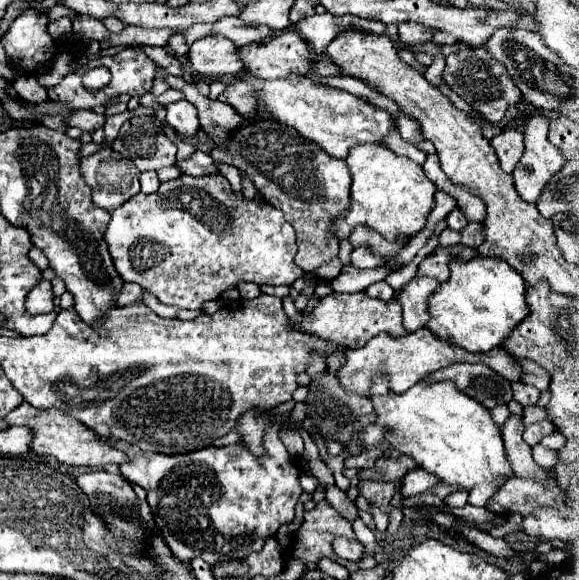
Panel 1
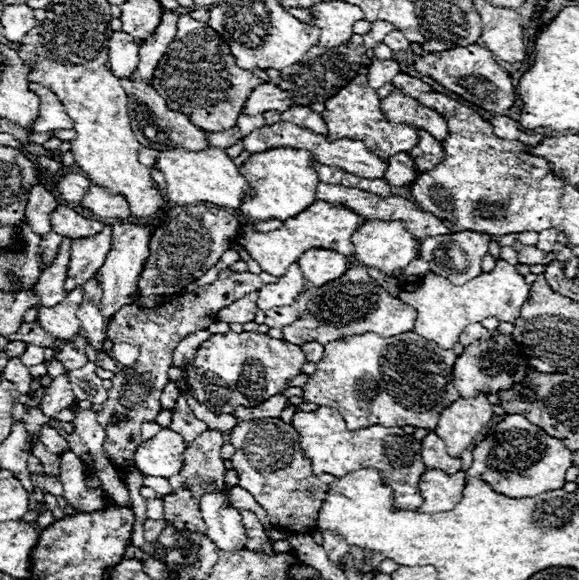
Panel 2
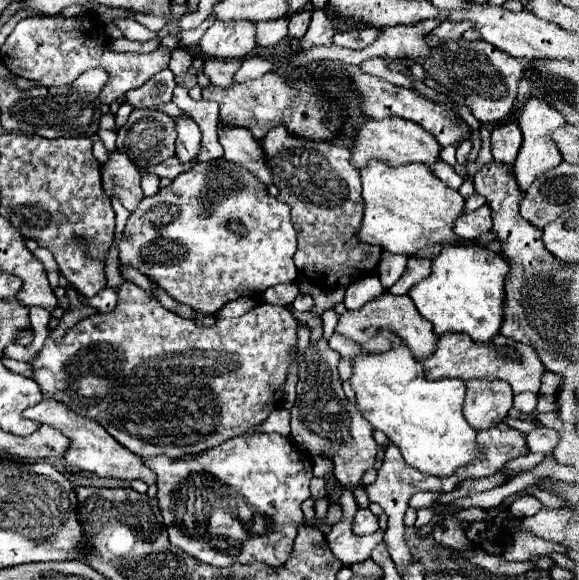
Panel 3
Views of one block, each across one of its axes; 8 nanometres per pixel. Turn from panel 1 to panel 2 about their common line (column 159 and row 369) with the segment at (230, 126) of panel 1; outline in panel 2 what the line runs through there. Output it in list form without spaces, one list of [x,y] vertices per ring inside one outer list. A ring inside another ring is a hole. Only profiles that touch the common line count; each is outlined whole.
[[[74,336],[74,340],[66,340],[60,344],[56,358],[64,364],[66,370],[82,368],[88,358],[86,358],[86,340],[82,336]]]

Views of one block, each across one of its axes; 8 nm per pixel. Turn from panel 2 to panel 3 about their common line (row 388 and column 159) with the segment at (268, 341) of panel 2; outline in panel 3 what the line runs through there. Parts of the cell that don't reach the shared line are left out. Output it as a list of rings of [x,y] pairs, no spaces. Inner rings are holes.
[[[224,158],[196,162],[196,166],[172,180],[172,184],[162,188],[156,196],[146,196],[138,210],[130,214],[124,240],[118,242],[118,246],[124,264],[156,278],[158,286],[170,292],[170,296],[204,314],[216,314],[224,304],[240,296],[262,296],[266,288],[282,282],[296,282],[298,278],[298,270],[292,262],[296,252],[296,230],[290,222],[290,208],[278,198],[272,198],[266,184],[252,172]],[[222,182],[236,182],[236,188],[228,190]]]

